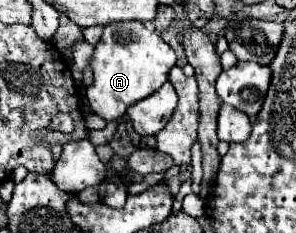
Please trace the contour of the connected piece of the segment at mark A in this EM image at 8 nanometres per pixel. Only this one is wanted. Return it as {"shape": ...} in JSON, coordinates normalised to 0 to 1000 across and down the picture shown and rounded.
{"shape":[[[405,90],[351,116],[338,185],[318,202],[304,245],[304,288],[318,305],[318,348],[297,373],[291,408],[304,459],[351,519],[392,519],[426,485],[426,468],[500,408],[527,399],[574,322],[574,296],[595,279],[595,227],[541,159],[534,133],[514,133],[473,90]]]}

